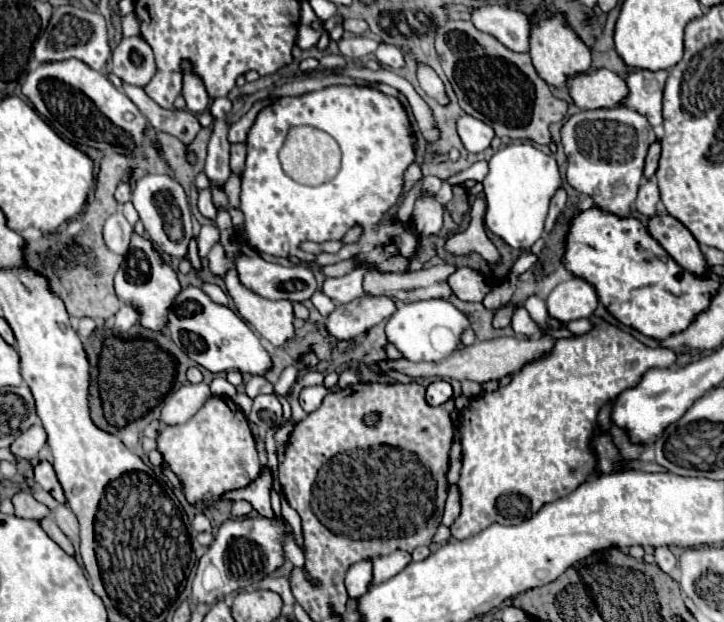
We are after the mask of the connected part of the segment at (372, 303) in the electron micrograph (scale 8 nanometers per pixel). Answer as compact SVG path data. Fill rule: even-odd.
M386 296L358 298L350 304L338 304L336 310L326 318L324 328L336 340L356 338L388 318L394 310L394 302Z

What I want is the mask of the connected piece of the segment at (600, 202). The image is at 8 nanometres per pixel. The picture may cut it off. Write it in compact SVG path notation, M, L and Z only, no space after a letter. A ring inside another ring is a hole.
M628 106L584 110L574 114L562 126L562 144L568 156L568 182L594 198L596 206L618 216L630 216L630 206L636 200L648 146L658 142L650 122Z

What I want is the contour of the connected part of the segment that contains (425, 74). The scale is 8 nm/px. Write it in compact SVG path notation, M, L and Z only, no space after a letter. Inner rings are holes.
M420 64L420 68L418 68L418 80L420 80L422 90L424 90L428 96L436 98L440 104L446 104L446 102L448 102L448 98L446 98L446 94L444 94L444 84L442 84L442 80L436 76L436 72L434 72L432 68Z

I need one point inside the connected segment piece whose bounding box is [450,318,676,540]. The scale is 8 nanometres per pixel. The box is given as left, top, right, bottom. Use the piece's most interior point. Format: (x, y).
(525, 445)

